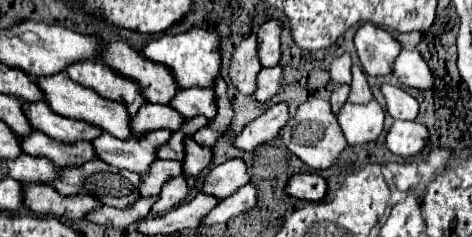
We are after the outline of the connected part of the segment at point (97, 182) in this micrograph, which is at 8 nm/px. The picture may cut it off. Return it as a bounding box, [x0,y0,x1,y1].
[52,159,142,209]

